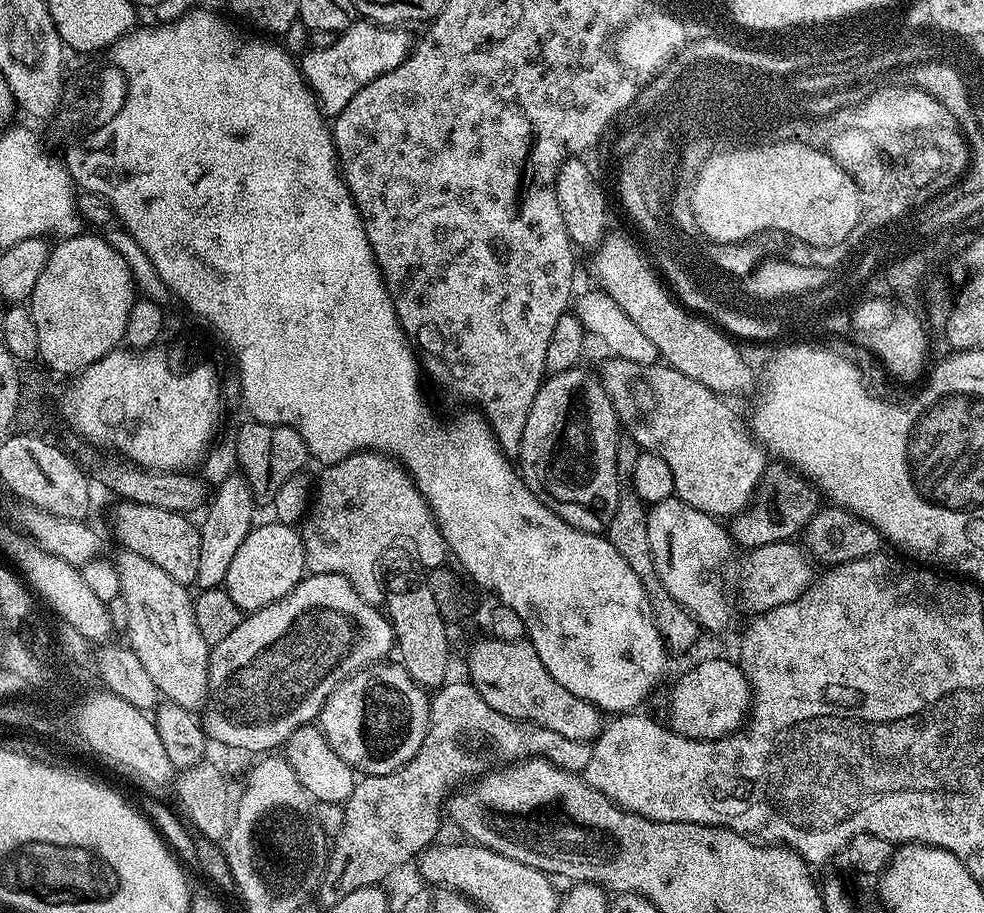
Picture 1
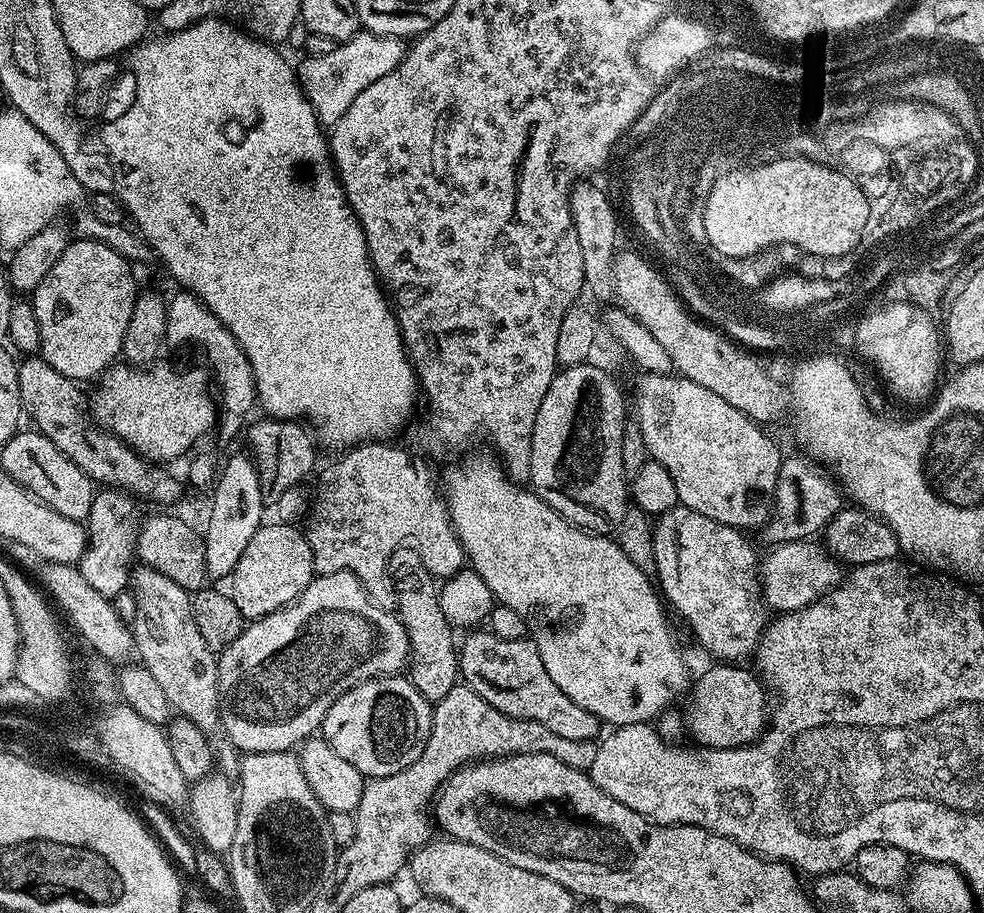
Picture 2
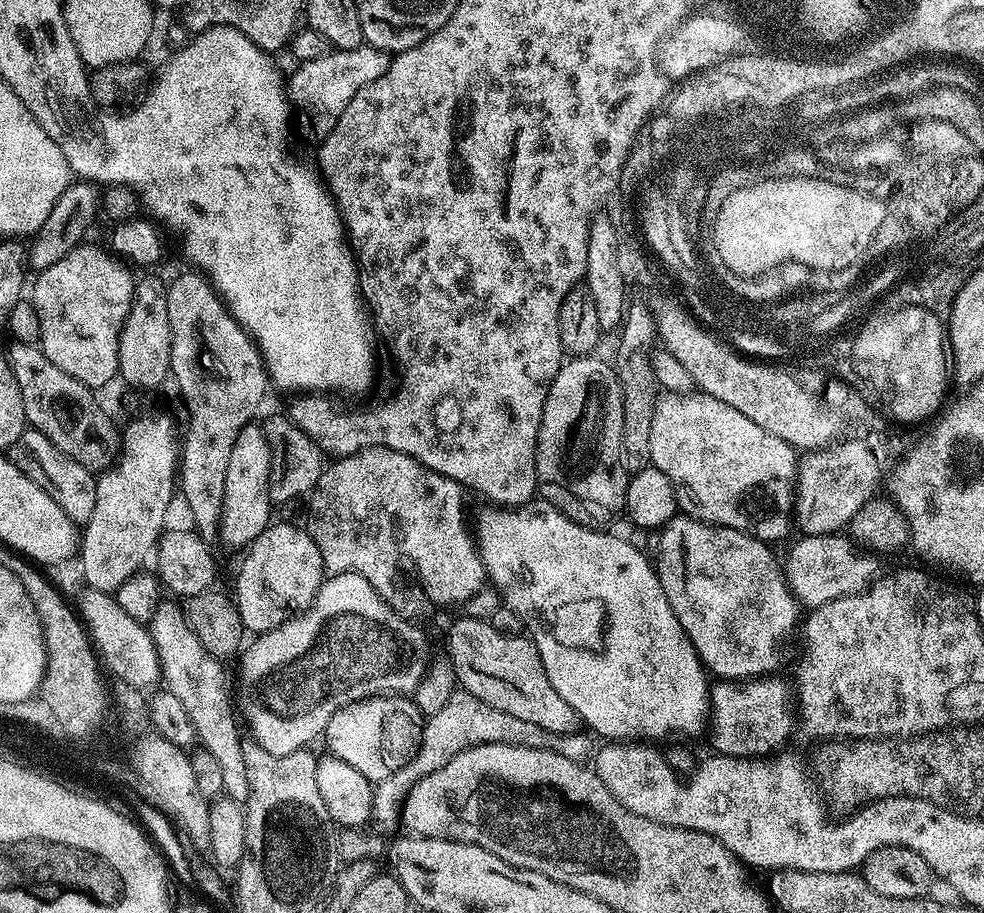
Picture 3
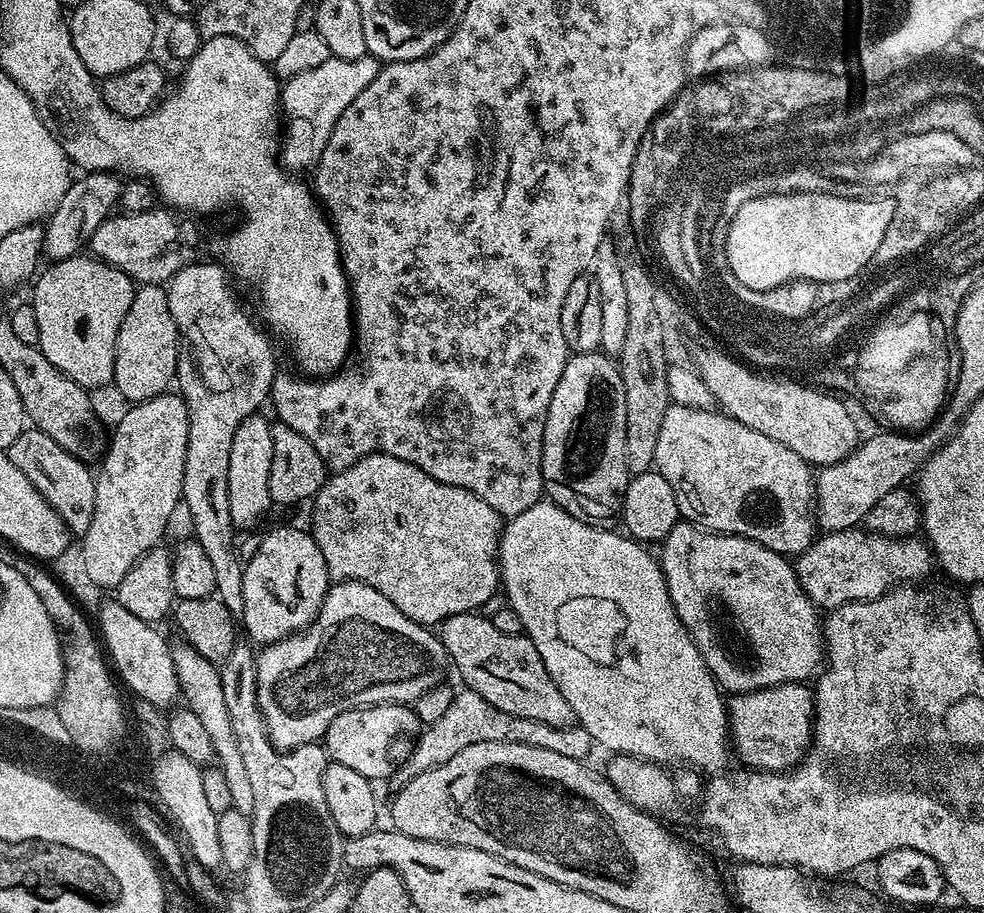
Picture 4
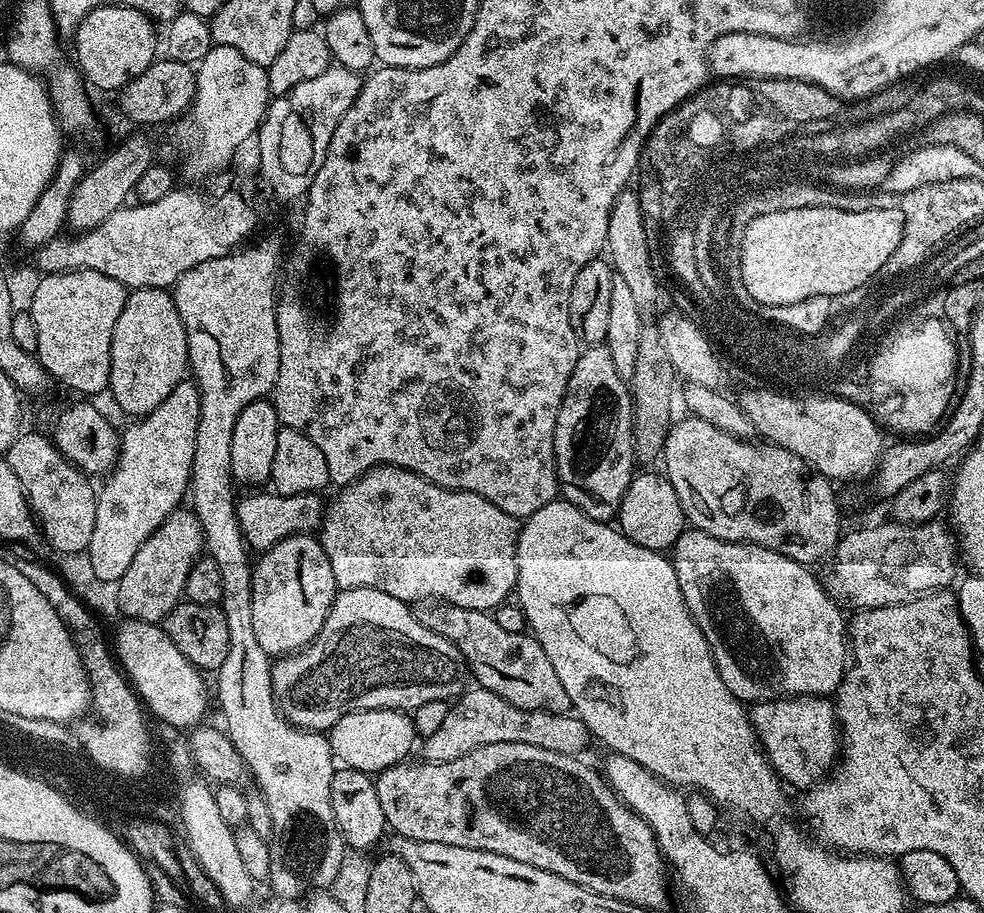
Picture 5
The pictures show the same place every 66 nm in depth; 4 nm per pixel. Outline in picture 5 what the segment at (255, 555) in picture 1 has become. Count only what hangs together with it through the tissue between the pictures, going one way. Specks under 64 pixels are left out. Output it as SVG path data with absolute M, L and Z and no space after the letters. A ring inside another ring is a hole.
M312 534L291 536L278 542L255 561L252 570L254 634L269 658L291 656L307 648L322 630L336 601L337 586L330 558Z

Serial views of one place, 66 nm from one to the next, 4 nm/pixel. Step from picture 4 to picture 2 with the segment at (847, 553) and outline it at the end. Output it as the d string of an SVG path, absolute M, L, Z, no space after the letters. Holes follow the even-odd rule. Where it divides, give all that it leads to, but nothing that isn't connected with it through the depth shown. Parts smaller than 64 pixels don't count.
M811 539L791 540L785 544L777 544L771 549L772 553L768 557L761 559L758 564L758 588L762 593L762 600L769 609L773 608L773 613L783 614L785 612L793 612L794 610L802 610L806 606L810 606L820 596L824 596L827 592L831 592L833 588L839 588L842 579L842 565L835 556L832 556L827 547L820 548Z

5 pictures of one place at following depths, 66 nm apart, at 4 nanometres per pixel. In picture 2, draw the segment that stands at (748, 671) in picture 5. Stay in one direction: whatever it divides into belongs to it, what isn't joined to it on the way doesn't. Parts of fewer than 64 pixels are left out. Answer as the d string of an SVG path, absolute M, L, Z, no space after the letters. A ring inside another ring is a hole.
M677 506L670 509L668 512L662 513L655 521L653 530L653 558L656 563L656 570L654 573L655 579L658 581L659 591L662 593L663 599L681 616L682 619L688 623L690 631L696 635L696 640L709 652L710 655L716 656L717 661L720 662L744 662L744 660L753 655L756 651L756 645L760 642L760 636L766 627L766 619L764 620L765 609L763 607L756 608L756 600L758 604L758 555L752 549L750 541L744 538L745 533L738 528L731 528L725 524L714 522L714 518L706 518L706 514L698 514L694 510L683 506Z

